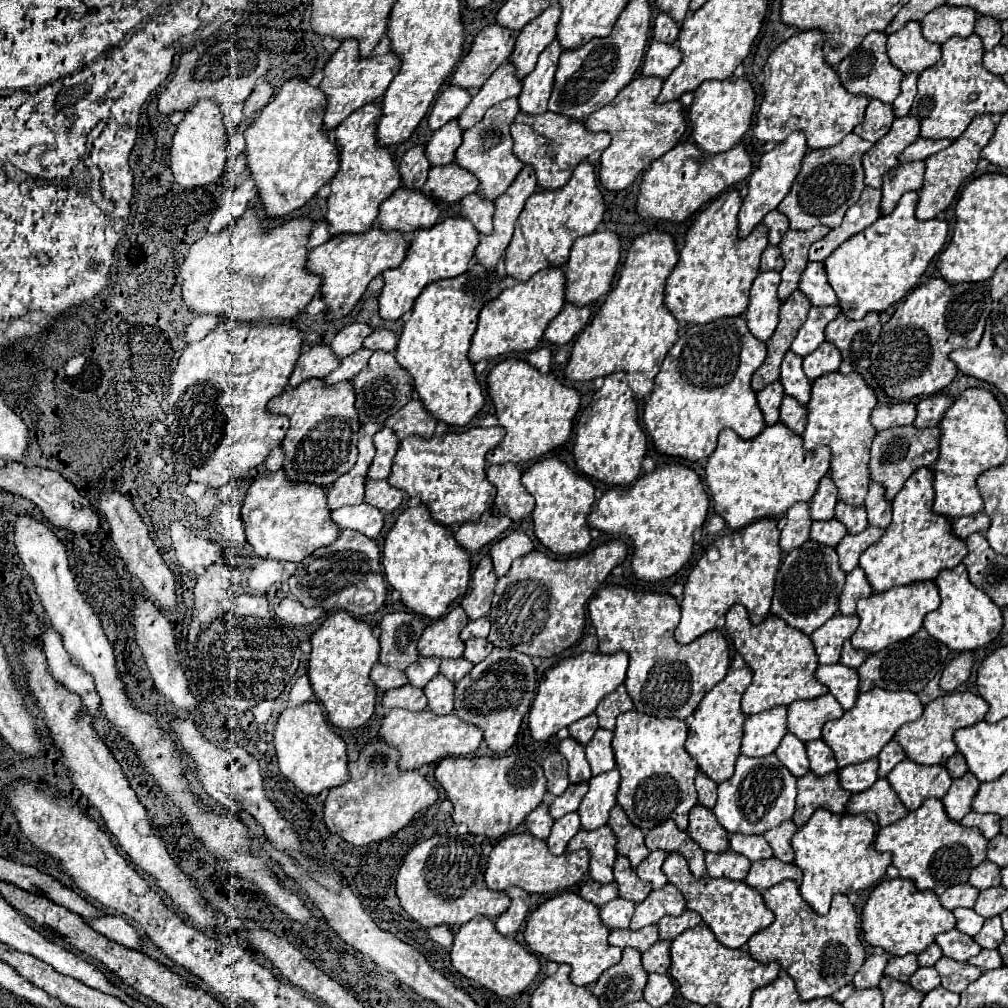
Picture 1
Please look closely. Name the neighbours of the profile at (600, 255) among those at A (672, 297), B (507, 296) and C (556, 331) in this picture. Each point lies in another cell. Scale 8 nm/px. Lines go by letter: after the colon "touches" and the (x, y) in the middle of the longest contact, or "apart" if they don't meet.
A: apart
B: touches (564, 284)
C: touches (579, 306)

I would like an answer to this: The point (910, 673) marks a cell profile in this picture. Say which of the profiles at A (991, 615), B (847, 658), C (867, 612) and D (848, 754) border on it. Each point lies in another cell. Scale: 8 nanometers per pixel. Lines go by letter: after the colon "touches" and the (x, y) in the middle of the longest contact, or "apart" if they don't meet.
A: touches (937, 639)
B: touches (863, 661)
C: touches (896, 642)
D: touches (889, 690)

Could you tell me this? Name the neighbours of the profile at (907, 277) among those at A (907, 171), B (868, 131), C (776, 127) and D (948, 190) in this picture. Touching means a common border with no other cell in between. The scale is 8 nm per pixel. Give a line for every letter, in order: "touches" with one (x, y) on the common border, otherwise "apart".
A: touches (898, 200)
B: apart
C: apart
D: touches (914, 211)

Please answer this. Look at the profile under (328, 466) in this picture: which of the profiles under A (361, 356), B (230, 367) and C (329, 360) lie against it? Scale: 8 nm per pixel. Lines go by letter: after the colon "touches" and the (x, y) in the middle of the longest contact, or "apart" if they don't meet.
A: touches (335, 383)
B: touches (279, 414)
C: touches (304, 382)

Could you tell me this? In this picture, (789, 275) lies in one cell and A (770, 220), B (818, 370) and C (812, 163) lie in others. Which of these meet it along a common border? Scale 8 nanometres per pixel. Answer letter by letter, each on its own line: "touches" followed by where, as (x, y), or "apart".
A: touches (782, 236)
B: apart
C: touches (810, 228)

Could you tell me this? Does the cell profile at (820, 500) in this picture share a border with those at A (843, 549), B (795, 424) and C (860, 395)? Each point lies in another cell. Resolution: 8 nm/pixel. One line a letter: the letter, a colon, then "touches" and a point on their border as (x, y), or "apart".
A: apart
B: apart
C: touches (834, 485)

